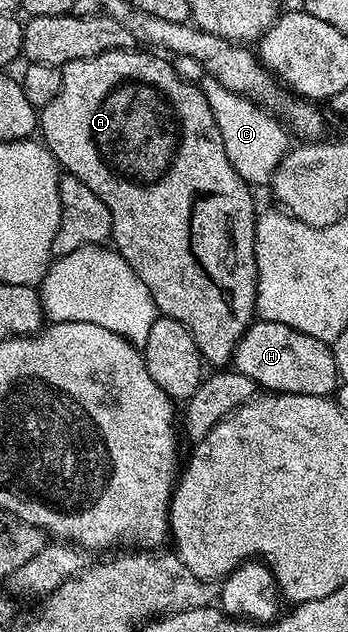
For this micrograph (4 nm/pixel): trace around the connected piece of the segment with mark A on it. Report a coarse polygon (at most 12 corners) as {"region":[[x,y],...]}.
{"region":[[144,49],[62,67],[38,135],[209,368],[256,315],[253,188]]}

